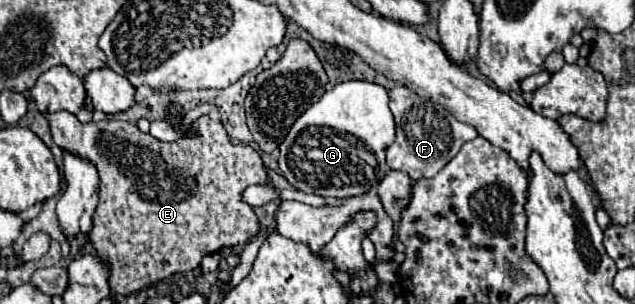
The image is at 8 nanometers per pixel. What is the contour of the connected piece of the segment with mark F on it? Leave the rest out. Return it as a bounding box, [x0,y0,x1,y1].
[387,84,479,180]

